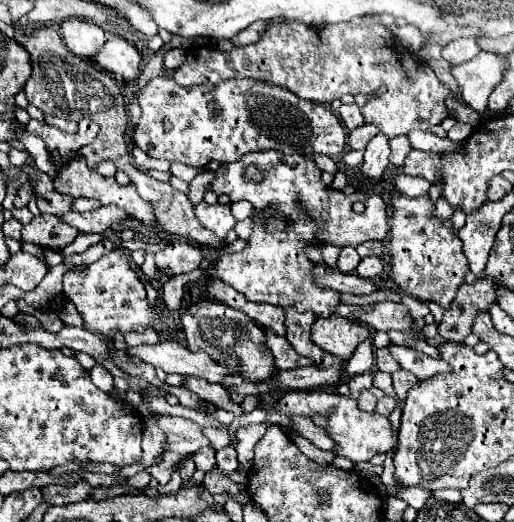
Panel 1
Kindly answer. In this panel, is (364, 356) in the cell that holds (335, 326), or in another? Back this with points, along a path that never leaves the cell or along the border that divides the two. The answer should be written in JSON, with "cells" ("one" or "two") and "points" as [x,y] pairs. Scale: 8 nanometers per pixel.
{"cells":"two","points":[[344,364],[354,355],[358,344],[361,344],[364,340],[371,339]]}

